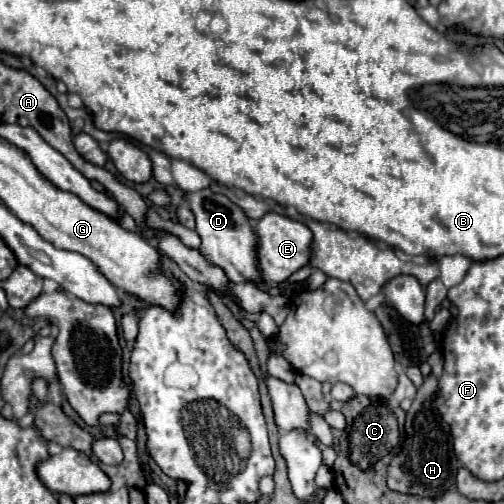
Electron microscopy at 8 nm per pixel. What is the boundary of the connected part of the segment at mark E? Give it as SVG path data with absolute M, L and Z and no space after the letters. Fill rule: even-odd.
M268 212L262 216L262 220L256 226L258 234L258 260L262 278L268 284L280 284L286 282L294 272L298 272L302 266L310 264L312 258L312 230L296 220L290 220L286 216L280 216L276 212Z

